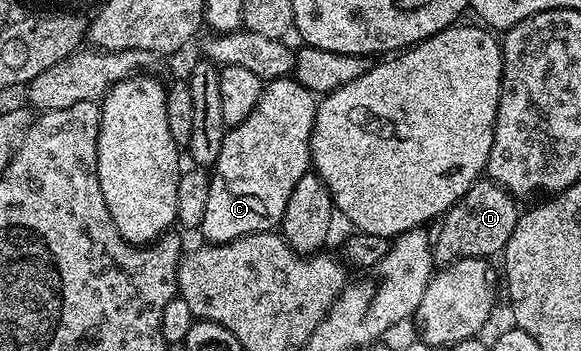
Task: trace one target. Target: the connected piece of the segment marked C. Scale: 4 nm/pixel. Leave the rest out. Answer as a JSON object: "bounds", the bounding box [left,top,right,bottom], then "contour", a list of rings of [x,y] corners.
{"bounds":[199,77,318,243],"contour":[[[285,77],[265,82],[262,97],[246,121],[237,127],[225,130],[222,149],[214,165],[214,175],[208,185],[206,217],[202,217],[199,234],[205,235],[208,243],[229,243],[243,235],[253,235],[259,231],[272,231],[279,228],[286,213],[286,201],[294,193],[294,185],[309,174],[312,161],[312,126],[316,116],[318,99],[313,92],[304,88],[295,77]]]}

